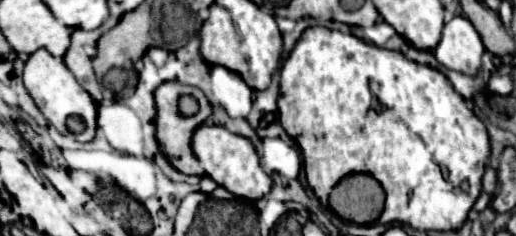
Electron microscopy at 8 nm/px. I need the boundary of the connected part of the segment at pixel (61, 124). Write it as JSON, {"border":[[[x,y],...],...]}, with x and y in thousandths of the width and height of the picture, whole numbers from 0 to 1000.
{"border":[[[76,208],[68,225],[56,233],[52,267],[48,267],[48,301],[45,301],[45,352],[56,386],[56,403],[64,411],[68,445],[76,453],[76,470],[91,496],[91,513],[122,572],[141,572],[130,547],[130,496],[138,487],[153,487],[165,521],[165,555],[149,572],[149,597],[176,597],[184,581],[184,547],[188,547],[188,453],[176,419],[176,403],[149,352],[149,335],[141,326],[141,309],[130,292],[130,275],[122,267],[122,250],[103,242],[95,216]]]}

